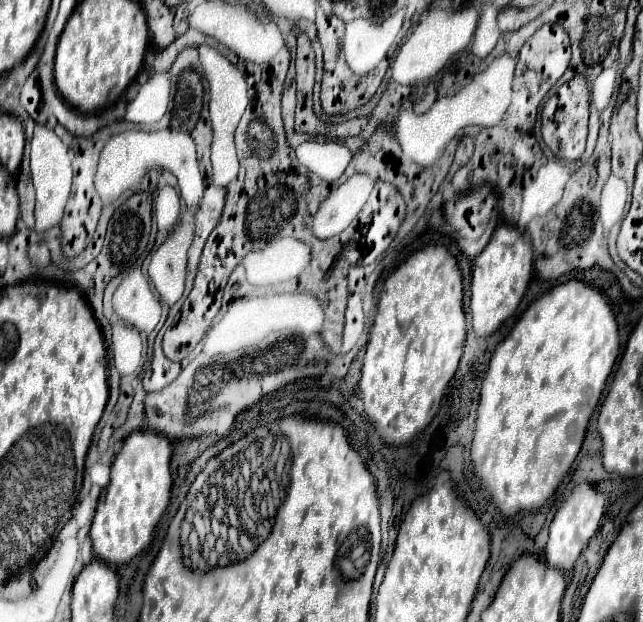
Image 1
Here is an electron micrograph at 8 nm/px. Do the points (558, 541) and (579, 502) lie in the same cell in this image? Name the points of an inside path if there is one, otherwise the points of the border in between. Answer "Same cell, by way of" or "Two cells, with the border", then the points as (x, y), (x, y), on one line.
Same cell, by way of (557, 540), (564, 519)

